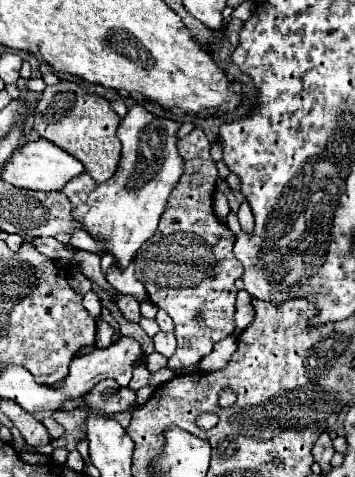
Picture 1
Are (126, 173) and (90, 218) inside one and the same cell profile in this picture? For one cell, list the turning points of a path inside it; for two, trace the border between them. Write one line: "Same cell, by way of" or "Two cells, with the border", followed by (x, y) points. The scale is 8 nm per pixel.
Same cell, by way of (111, 195)

